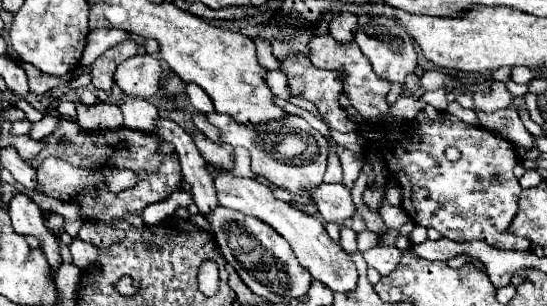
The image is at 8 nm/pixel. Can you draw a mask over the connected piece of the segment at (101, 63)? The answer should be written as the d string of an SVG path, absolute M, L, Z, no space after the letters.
M127 40L127 42L121 42L113 48L109 48L107 52L103 52L91 66L79 66L79 74L83 72L89 72L91 76L91 84L97 88L97 90L103 90L103 92L111 92L111 84L113 84L113 70L125 60L125 58L131 58L137 54L137 44L133 40Z

